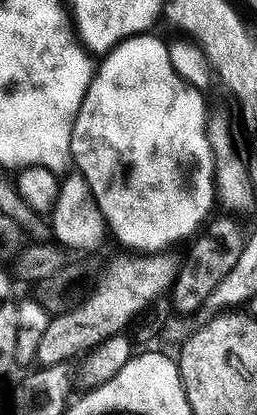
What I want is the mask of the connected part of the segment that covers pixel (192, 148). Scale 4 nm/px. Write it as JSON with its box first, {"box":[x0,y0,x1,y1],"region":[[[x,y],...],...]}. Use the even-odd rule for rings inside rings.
{"box":[71,33,216,253],"region":[[[155,33],[131,35],[123,39],[112,51],[98,60],[94,68],[91,84],[85,93],[85,101],[81,101],[81,109],[77,109],[77,121],[73,121],[73,133],[71,134],[71,157],[78,174],[89,181],[89,189],[93,189],[93,197],[103,214],[103,220],[107,223],[110,238],[120,243],[120,248],[131,253],[154,253],[174,248],[178,239],[194,236],[208,222],[211,210],[216,210],[215,198],[215,155],[211,152],[209,137],[207,136],[207,120],[209,110],[203,100],[204,92],[197,87],[190,87],[173,69],[167,52],[168,44],[162,43]]]}

